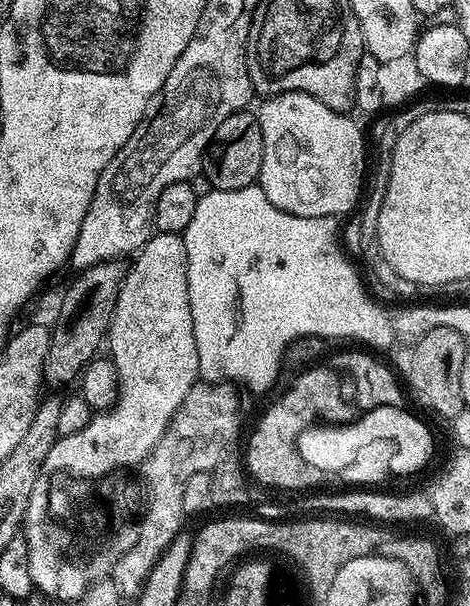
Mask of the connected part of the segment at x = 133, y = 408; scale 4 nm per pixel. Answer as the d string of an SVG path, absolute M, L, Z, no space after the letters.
M152 233L147 243L140 248L138 254L130 259L129 265L126 267L123 283L119 289L119 295L115 298L115 311L111 317L111 325L109 327L109 346L111 342L111 351L109 357L115 363L117 368L117 376L119 377L119 395L117 400L108 408L108 410L96 413L92 417L89 424L85 424L85 428L81 428L81 432L73 432L73 436L58 437L53 444L53 448L49 448L49 456L45 456L45 464L41 464L41 472L37 476L37 484L33 484L33 492L29 496L29 500L33 500L33 504L27 507L31 510L35 508L37 514L43 514L41 510L41 502L47 500L47 480L45 478L75 478L75 476L89 476L98 471L107 470L107 467L117 466L117 464L127 464L127 462L135 462L140 455L146 454L148 447L152 447L158 439L161 438L160 431L164 431L171 425L171 417L177 412L177 408L181 408L181 404L189 392L197 383L194 381L196 368L195 345L193 336L193 312L189 308L189 276L187 275L187 253L185 252L185 244L182 237L178 234L160 234Z

